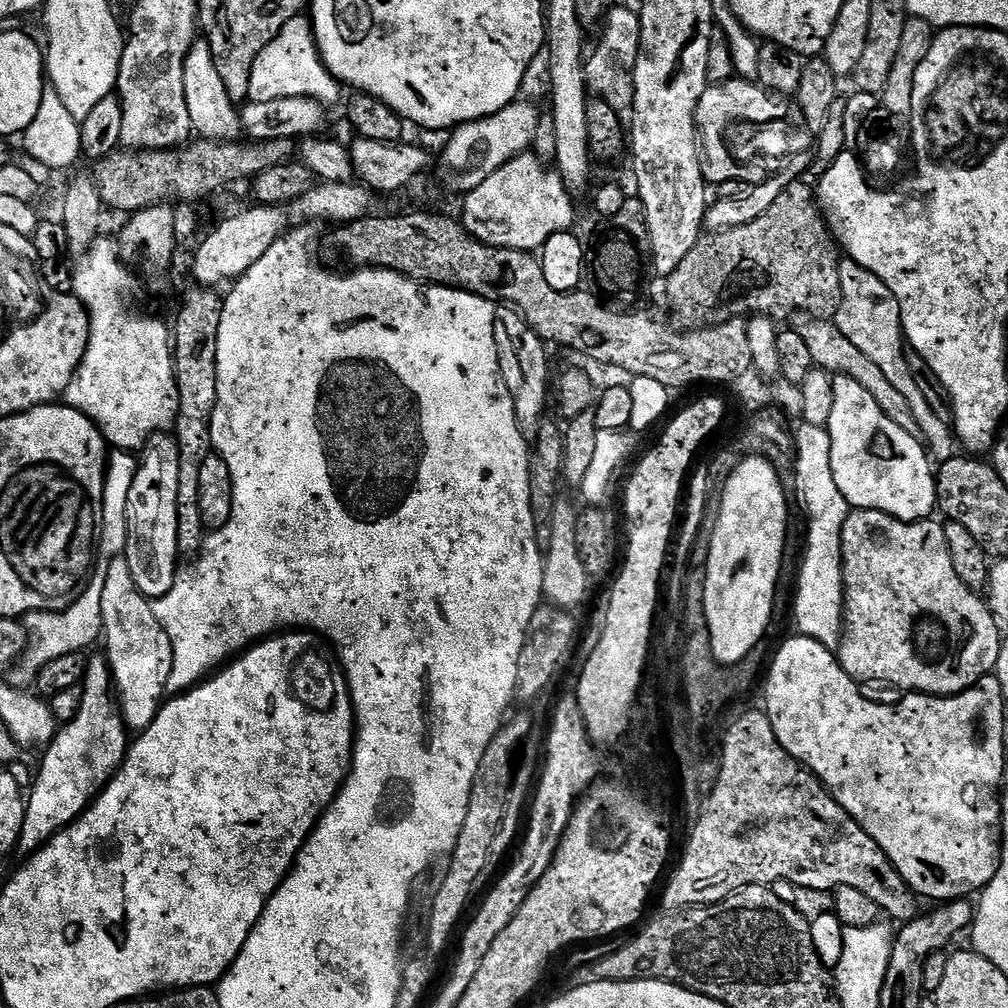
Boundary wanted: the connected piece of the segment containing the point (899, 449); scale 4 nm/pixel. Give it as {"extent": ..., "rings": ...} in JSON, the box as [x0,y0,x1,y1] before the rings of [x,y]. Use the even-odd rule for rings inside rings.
{"extent":[827,376,937,520],"rings":[[[836,376],[832,381],[832,389],[834,390],[834,410],[830,413],[830,422],[827,426],[830,434],[830,466],[834,470],[834,482],[838,482],[838,490],[842,490],[842,498],[846,498],[846,502],[853,509],[878,510],[879,512],[890,514],[899,520],[929,519],[937,511],[936,477],[934,475],[933,461],[930,459],[925,445],[917,437],[906,434],[906,430],[902,430],[902,426],[897,426],[895,422],[890,422],[890,418],[886,418],[886,414],[882,414],[882,406],[878,406],[878,402],[874,402],[874,398],[870,395],[870,390],[866,390],[858,382],[854,382],[854,378]]]}

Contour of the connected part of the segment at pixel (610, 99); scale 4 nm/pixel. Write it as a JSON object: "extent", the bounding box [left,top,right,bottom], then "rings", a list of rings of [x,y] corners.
{"extent":[584,7,642,114],"rings":[[[609,7],[603,21],[604,33],[600,36],[600,45],[591,49],[584,61],[584,80],[588,83],[589,93],[593,97],[608,102],[619,114],[629,111],[634,102],[634,70],[640,53],[642,26],[640,14],[635,7]]]}

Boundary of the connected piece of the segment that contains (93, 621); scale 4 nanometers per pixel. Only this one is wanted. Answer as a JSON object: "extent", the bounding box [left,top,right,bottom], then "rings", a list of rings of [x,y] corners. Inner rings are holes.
{"extent":[15,575,103,686],"rings":[[[93,575],[84,593],[79,596],[72,605],[61,612],[29,612],[23,617],[24,633],[28,635],[28,647],[24,649],[23,656],[15,665],[15,683],[20,686],[28,686],[36,679],[42,669],[50,662],[54,662],[63,656],[72,656],[75,652],[84,652],[88,647],[101,639],[103,628],[102,618],[102,590],[103,580],[101,576]]]}

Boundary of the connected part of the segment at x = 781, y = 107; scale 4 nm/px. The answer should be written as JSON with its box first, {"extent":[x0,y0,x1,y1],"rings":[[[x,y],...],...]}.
{"extent":[696,78,789,186],"rings":[[[731,78],[720,84],[713,84],[702,94],[696,111],[696,131],[700,145],[700,165],[705,181],[709,185],[717,186],[722,182],[733,181],[747,182],[750,185],[757,183],[752,177],[752,172],[740,172],[736,164],[732,164],[728,152],[724,152],[724,143],[720,140],[720,131],[724,129],[724,120],[732,120],[735,116],[747,120],[760,120],[760,116],[774,118],[788,116],[789,101],[779,94],[773,94],[759,83],[743,78]]]}

